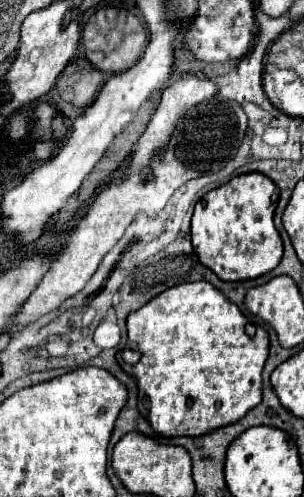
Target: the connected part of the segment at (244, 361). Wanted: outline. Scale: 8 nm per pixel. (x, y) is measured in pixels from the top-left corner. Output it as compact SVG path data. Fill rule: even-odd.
M208 281L182 283L156 295L144 307L128 315L128 345L142 351L136 365L128 365L118 355L122 369L138 381L138 409L154 431L164 437L206 435L214 429L240 421L262 401L262 369L268 359L270 337L258 327L254 337L246 333L246 315L220 289Z

